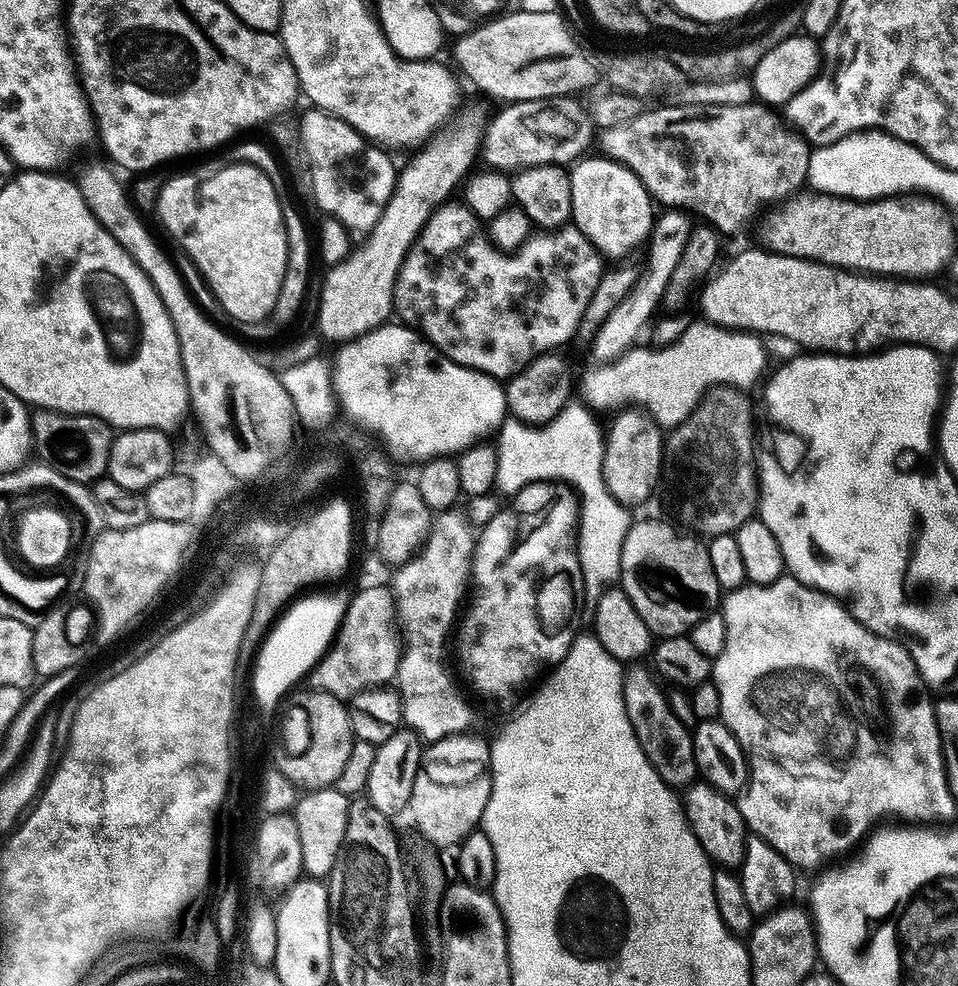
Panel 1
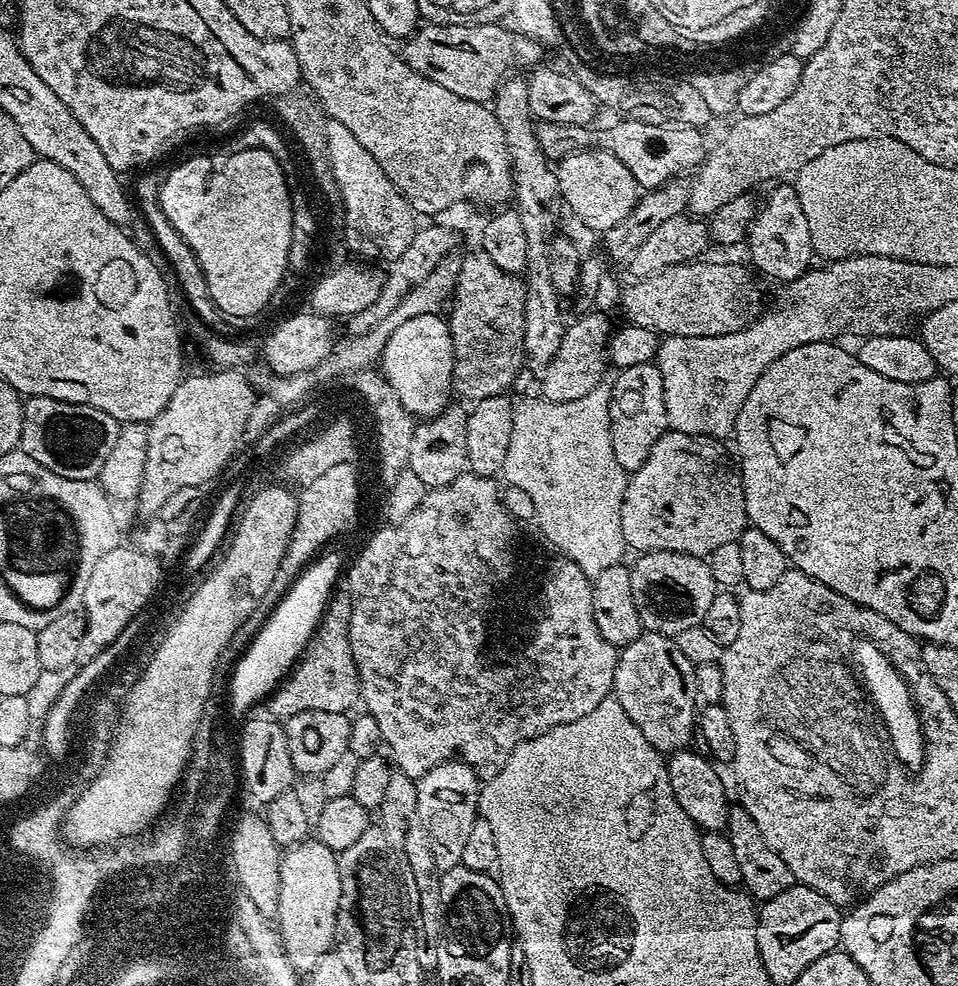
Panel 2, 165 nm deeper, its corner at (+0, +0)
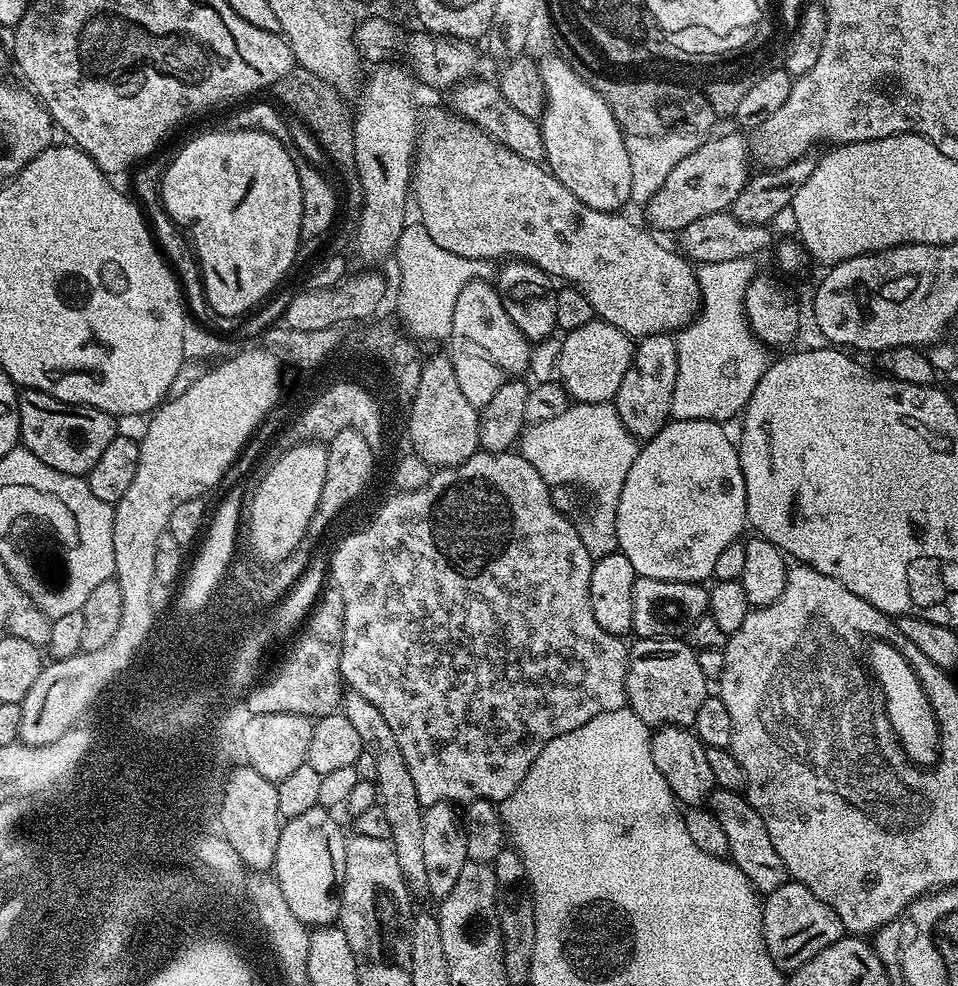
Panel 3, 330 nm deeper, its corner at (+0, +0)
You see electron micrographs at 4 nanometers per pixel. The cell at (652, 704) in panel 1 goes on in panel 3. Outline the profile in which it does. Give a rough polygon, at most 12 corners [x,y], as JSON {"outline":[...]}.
{"outline":[[636,638],[626,701],[649,726],[687,728],[710,695],[697,649]]}

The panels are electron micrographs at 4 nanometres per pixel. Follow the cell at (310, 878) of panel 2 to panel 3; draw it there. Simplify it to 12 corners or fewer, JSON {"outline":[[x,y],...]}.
{"outline":[[319,806],[284,820],[274,865],[294,915],[335,925],[346,832]]}

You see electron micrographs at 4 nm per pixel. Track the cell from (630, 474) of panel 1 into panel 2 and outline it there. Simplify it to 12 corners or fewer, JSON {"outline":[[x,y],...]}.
{"outline":[[660,367],[610,384],[610,446],[631,474],[669,431]]}

